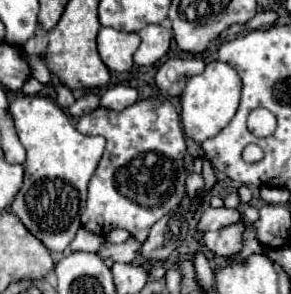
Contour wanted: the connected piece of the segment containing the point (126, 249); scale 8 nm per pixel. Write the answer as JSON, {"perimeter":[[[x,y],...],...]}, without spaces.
{"perimeter":[[[129,237],[121,245],[113,245],[109,241],[103,241],[103,245],[97,251],[97,255],[101,259],[109,259],[111,257],[113,261],[119,261],[119,263],[133,263],[137,259],[139,251],[141,251],[141,243],[137,239],[133,239],[133,237]]]}

